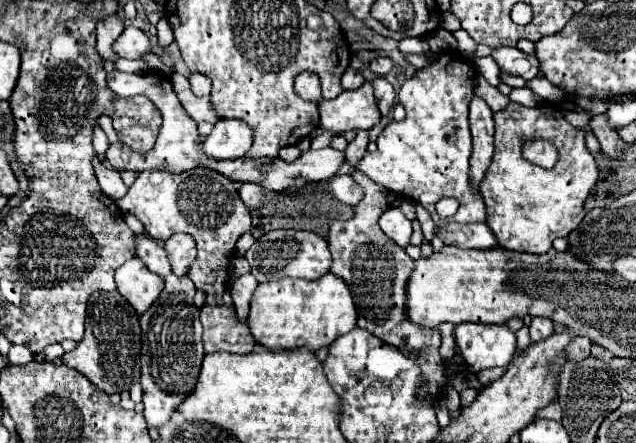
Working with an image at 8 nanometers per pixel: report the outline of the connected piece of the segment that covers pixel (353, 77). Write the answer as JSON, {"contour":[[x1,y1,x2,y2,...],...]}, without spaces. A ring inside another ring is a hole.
{"contour":[[347,68,347,72,345,72,343,78,341,78,341,84,343,84,345,90,355,90,355,88,359,88,363,82,365,82,363,74,361,74,359,70,355,70,355,68]]}

